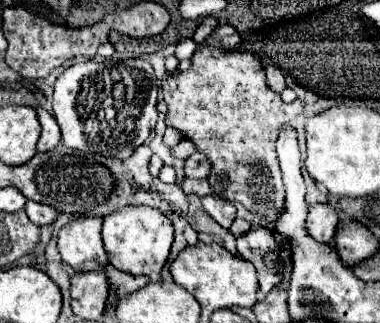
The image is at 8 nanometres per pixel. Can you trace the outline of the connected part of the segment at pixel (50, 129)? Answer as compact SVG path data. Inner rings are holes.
M34 107L36 113L38 113L38 121L42 125L42 135L38 139L38 151L44 153L44 151L52 151L56 149L56 145L60 143L62 135L60 135L60 127L56 123L56 119L42 107Z

